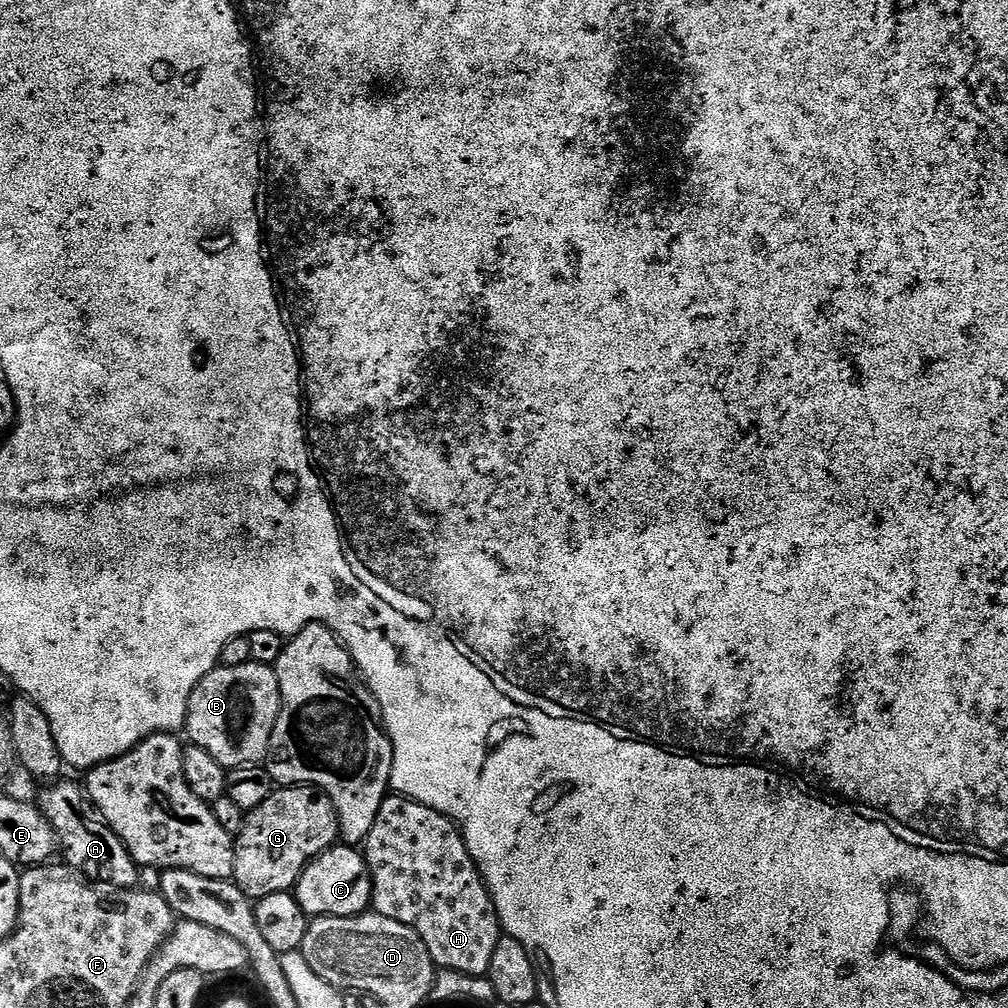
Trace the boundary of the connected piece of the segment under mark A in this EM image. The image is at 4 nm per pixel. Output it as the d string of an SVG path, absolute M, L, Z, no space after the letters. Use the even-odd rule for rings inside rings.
M63 780L45 787L48 789L38 799L38 807L56 831L56 839L62 849L62 856L64 852L63 859L67 867L98 884L111 884L113 888L137 887L138 865L132 861L118 834L114 834L114 830L110 830L108 823L96 812L87 791L81 785L79 788L74 781Z

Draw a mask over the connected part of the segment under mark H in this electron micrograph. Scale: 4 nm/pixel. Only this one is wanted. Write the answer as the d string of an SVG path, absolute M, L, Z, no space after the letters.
M389 794L385 796L382 806L378 810L378 818L374 818L374 826L364 840L362 851L364 853L364 860L368 864L368 869L372 875L371 907L379 916L385 916L394 922L402 922L414 929L422 938L422 942L426 942L426 950L430 950L430 958L435 962L437 969L443 970L449 968L455 972L470 974L471 976L483 976L487 973L490 966L490 958L494 958L494 946L498 946L502 935L500 919L496 913L492 895L488 893L488 887L484 885L484 879L480 876L480 872L472 860L472 855L468 853L464 835L460 832L457 825L453 824L448 817L443 816L438 810L434 810L425 804L420 804L417 800L410 800L407 796L399 794Z

